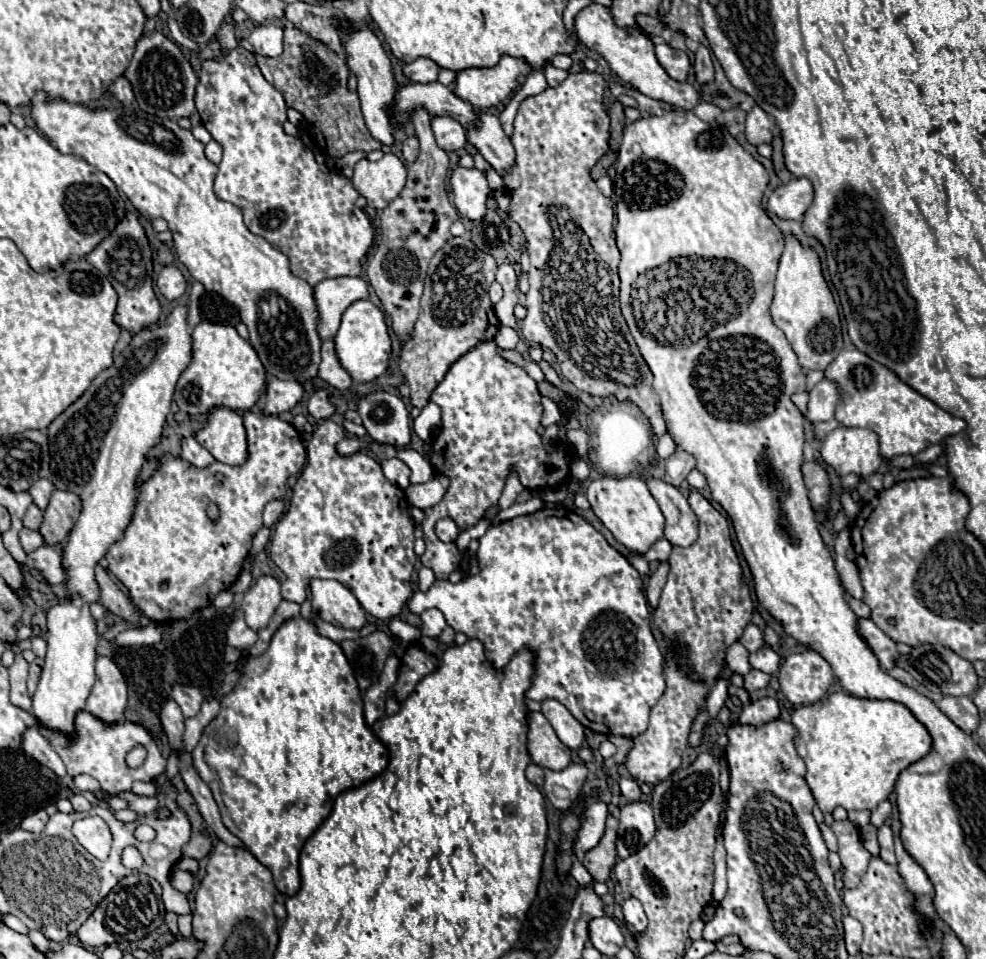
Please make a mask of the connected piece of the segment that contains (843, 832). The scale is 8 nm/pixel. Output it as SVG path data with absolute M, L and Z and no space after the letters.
M835 821L831 829L839 839L839 857L845 867L843 881L845 887L851 889L861 879L861 853L867 853L867 849L863 847L859 831L851 821Z

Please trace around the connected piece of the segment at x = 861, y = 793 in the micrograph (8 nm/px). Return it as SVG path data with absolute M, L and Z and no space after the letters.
M845 691L795 709L791 725L797 729L795 749L807 765L807 785L823 813L833 813L835 807L875 811L893 793L897 775L931 749L929 731L905 705L857 699Z

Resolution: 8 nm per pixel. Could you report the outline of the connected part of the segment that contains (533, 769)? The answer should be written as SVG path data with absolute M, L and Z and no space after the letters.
M531 763L531 765L527 767L527 779L529 779L533 785L543 787L543 769L541 769L539 765Z

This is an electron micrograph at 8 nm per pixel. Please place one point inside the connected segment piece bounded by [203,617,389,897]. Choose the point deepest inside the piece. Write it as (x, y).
(290, 737)

